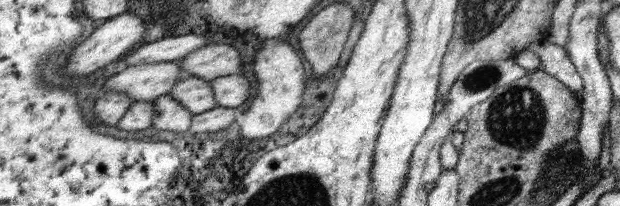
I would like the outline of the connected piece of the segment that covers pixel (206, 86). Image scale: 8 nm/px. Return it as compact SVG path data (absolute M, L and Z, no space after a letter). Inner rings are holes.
M192 75L176 83L168 94L192 115L206 113L219 106L211 80L205 81Z

